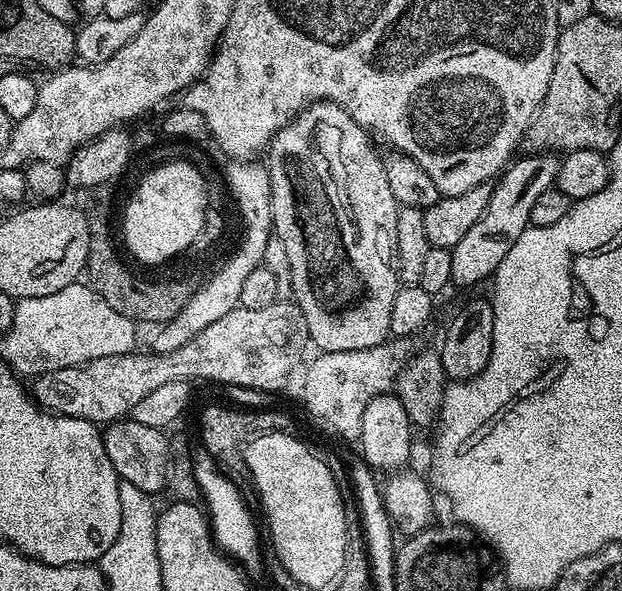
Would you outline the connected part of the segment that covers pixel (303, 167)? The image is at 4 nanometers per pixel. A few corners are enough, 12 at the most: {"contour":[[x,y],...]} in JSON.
{"contour":[[327,99],[272,137],[274,237],[323,352],[385,344],[400,205]]}

